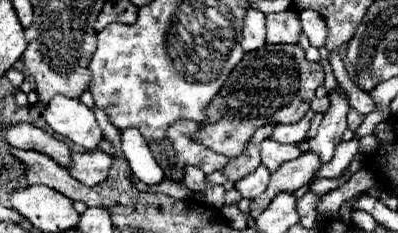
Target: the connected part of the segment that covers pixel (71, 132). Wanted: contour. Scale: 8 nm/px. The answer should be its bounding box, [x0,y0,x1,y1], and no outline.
[43,94,103,150]

